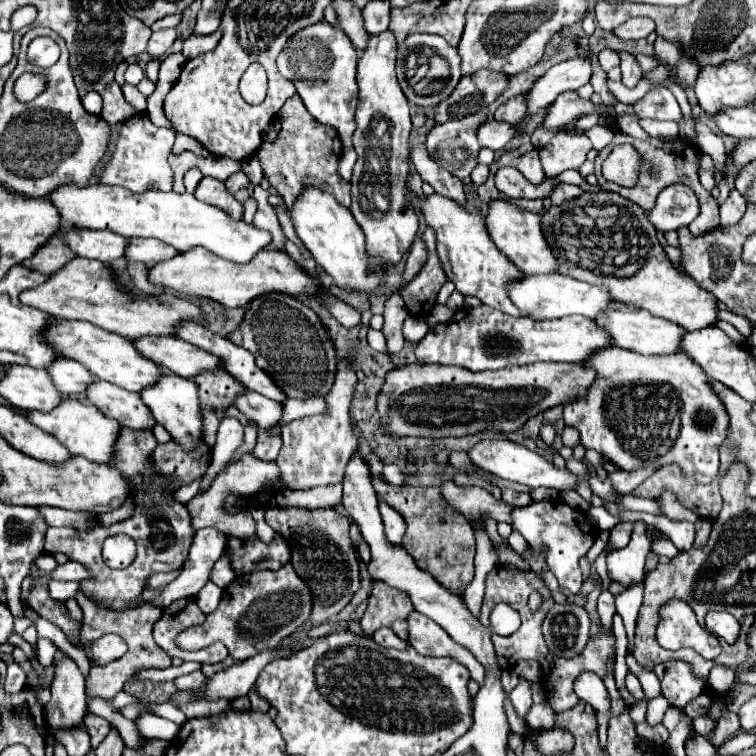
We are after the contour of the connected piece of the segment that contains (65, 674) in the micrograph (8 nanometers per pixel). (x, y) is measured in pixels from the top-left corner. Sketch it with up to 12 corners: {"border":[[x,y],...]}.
{"border":[[62,651],[54,657],[52,733],[78,729],[86,715],[84,677]]}

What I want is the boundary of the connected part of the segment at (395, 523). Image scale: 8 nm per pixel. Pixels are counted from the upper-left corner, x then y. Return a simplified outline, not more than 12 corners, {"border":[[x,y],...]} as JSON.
{"border":[[378,499],[388,541],[400,543],[404,519]]}

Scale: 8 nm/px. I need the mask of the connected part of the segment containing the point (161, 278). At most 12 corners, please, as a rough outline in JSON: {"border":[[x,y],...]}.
{"border":[[190,249],[148,269],[176,295],[244,307],[264,293],[318,295],[284,251],[234,263]]}

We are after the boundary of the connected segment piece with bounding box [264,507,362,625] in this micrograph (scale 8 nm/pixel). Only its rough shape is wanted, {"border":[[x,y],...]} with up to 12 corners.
{"border":[[266,509],[312,589],[312,625],[362,585],[348,519],[334,509]]}

